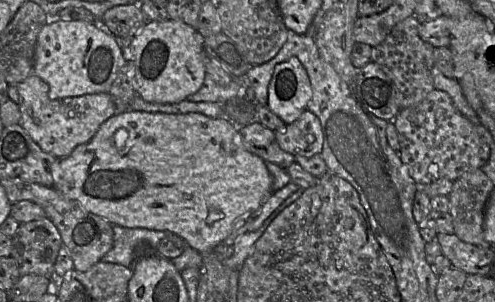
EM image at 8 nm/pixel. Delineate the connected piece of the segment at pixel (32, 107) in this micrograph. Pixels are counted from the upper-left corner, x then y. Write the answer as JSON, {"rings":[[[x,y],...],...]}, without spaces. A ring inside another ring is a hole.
{"rings":[[[33,73],[16,86],[21,97],[20,125],[44,152],[56,159],[67,157],[78,145],[89,142],[100,126],[116,114],[115,104],[108,93],[51,100],[48,84]]]}

